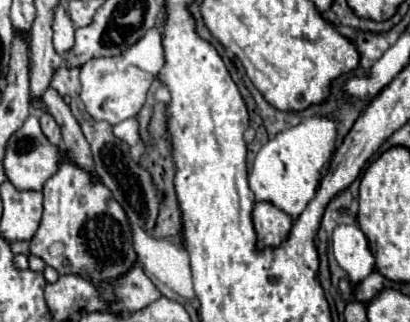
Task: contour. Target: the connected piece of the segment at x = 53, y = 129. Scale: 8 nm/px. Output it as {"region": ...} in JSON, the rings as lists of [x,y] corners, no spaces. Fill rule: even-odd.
{"region":[[[43,113],[39,121],[41,121],[41,131],[45,133],[45,137],[49,137],[49,141],[53,141],[53,145],[61,145],[61,131],[59,131],[59,125],[53,121],[53,117]]]}

